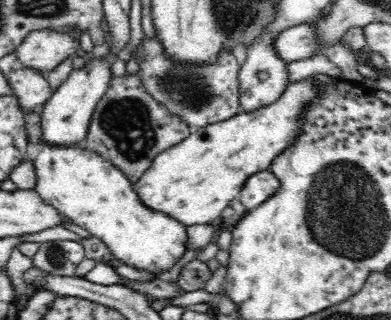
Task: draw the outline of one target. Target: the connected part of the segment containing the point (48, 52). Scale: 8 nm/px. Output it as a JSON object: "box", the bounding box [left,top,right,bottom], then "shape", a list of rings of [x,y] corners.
{"box":[16,28,80,74],"shape":[[[52,28],[36,30],[29,33],[16,49],[17,66],[47,74],[75,53],[79,46],[80,42],[68,33],[54,31]]]}

